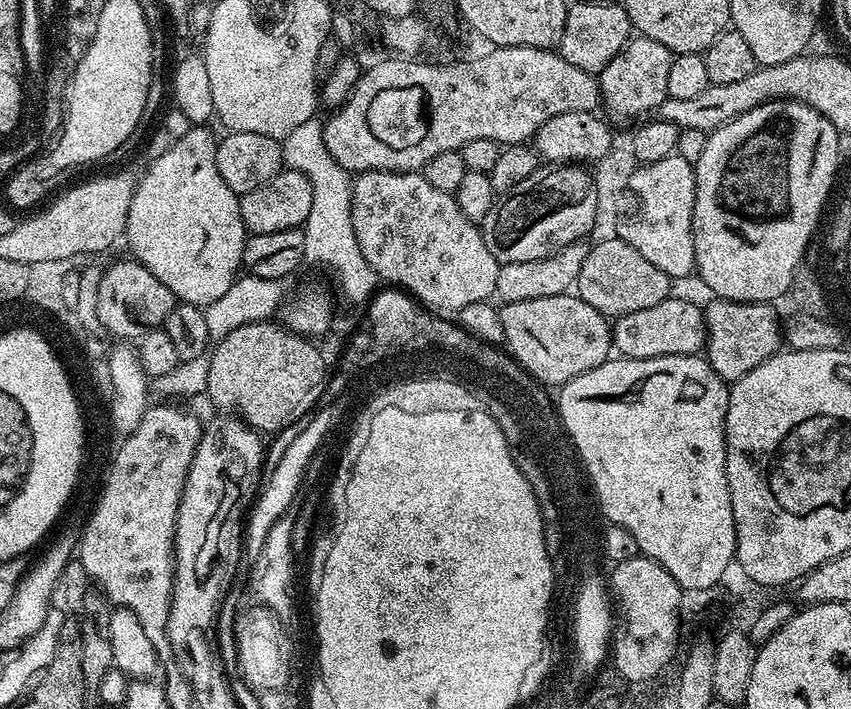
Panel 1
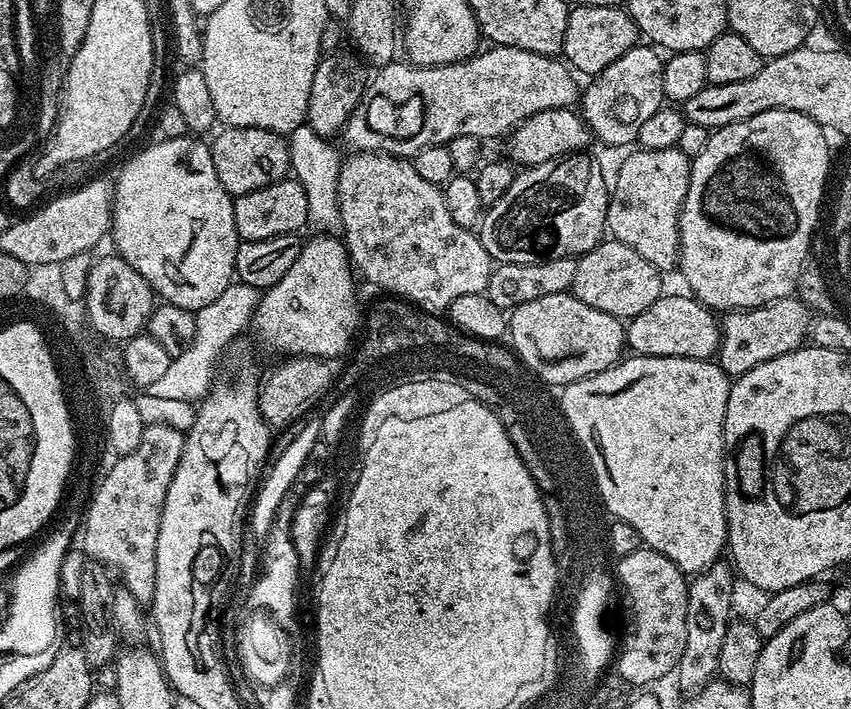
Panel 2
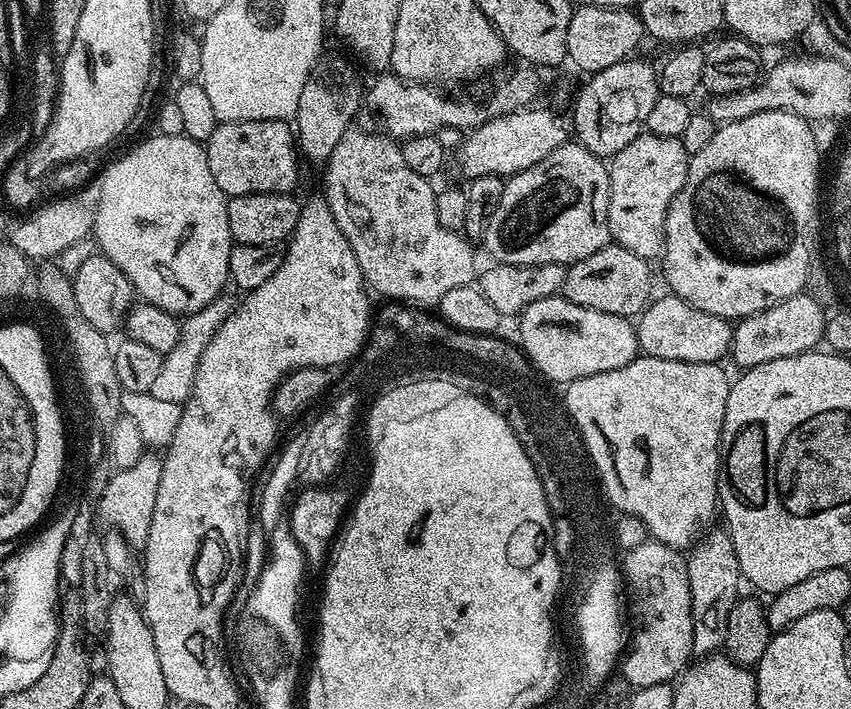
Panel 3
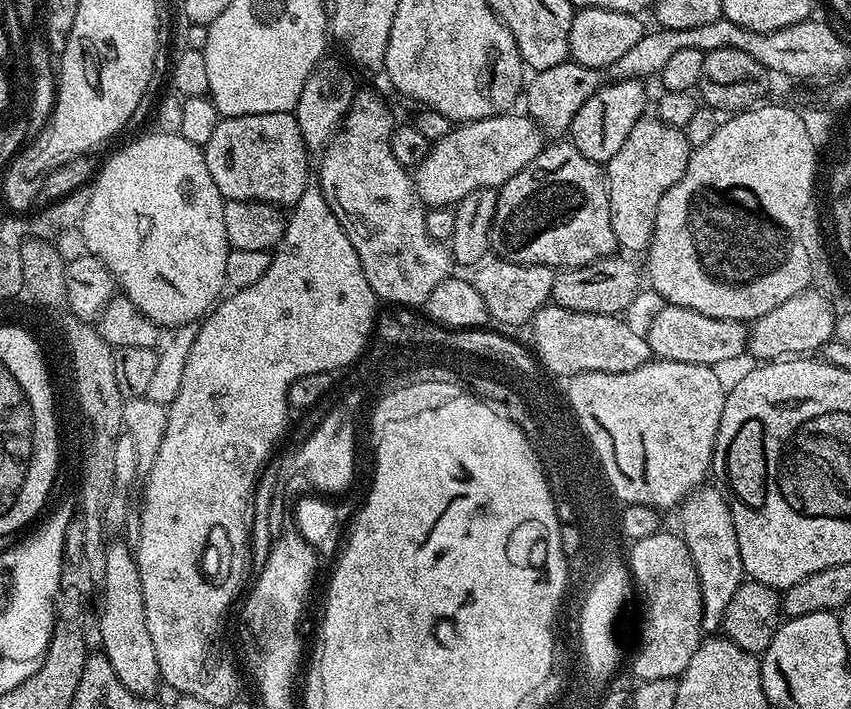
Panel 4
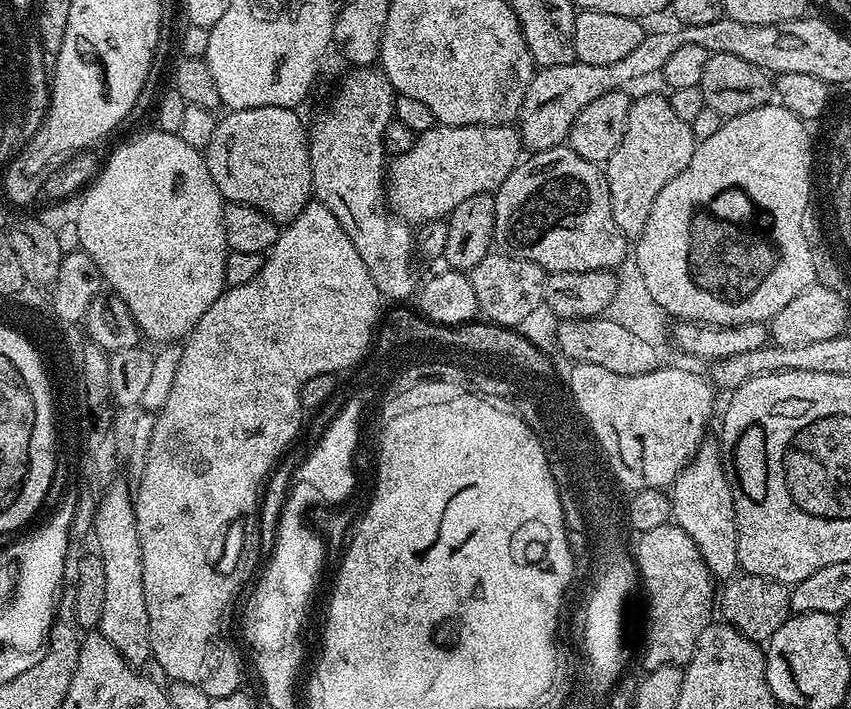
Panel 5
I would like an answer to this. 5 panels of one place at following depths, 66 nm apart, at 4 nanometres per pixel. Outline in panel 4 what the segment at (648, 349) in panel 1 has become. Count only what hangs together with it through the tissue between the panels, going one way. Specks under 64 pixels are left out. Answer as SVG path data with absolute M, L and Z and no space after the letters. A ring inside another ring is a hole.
M666 304L654 316L646 335L653 355L659 359L717 367L745 355L748 329L749 325L745 321L710 318L688 307Z

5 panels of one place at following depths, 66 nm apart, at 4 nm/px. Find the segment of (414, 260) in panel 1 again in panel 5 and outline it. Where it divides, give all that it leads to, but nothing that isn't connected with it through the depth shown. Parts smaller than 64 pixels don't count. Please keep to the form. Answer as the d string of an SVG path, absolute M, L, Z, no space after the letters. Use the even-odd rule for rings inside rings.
M353 67L352 73L344 80L344 89L333 98L328 104L328 109L317 118L313 124L310 124L308 133L308 153L310 154L310 170L312 171L312 195L322 206L326 206L326 210L330 210L330 214L334 214L334 218L338 218L338 226L342 226L342 230L346 230L346 234L350 238L350 242L354 242L354 250L358 250L358 258L362 258L362 263L366 265L366 271L370 274L370 278L374 278L374 286L378 286L381 297L392 300L400 300L396 302L404 302L408 295L415 293L418 288L418 279L416 280L416 268L412 265L412 256L414 257L414 232L408 221L400 219L386 203L386 153L384 150L384 134L386 126L394 119L394 89L388 80L384 77L383 71L379 67Z

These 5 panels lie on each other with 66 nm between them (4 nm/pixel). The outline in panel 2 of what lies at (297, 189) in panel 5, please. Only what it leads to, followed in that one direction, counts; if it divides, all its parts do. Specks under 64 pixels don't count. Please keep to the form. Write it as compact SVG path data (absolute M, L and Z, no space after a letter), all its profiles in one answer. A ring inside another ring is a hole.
M225 127L220 131L217 131L211 137L213 140L210 140L214 170L218 170L222 186L226 186L226 190L231 192L233 197L246 194L250 190L258 190L262 186L270 186L289 175L290 150L287 139L281 133L261 128Z

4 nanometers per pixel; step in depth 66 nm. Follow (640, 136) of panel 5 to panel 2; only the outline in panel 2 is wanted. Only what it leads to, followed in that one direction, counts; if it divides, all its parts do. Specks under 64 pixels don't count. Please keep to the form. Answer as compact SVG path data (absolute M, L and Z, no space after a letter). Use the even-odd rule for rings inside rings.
M679 147L667 148L666 150L650 150L649 148L640 148L635 150L620 164L620 169L616 172L616 184L614 180L614 187L610 192L610 199L608 202L608 223L606 225L607 231L610 233L611 239L622 242L626 246L630 246L630 250L638 250L638 254L642 254L642 258L646 258L646 262L650 262L650 266L660 269L661 273L668 274L668 271L677 267L680 258L680 211L684 205L684 199L688 193L690 186L690 174L692 173L692 160L686 155L682 154Z

